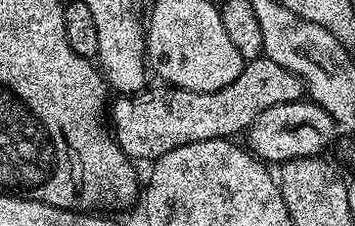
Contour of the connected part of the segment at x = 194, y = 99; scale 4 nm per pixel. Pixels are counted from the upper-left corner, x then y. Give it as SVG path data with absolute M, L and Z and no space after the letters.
M266 55L247 61L238 78L234 78L230 86L222 86L222 90L195 92L171 86L159 87L153 92L145 90L131 95L120 94L111 101L110 131L120 149L133 162L154 162L162 154L178 150L178 146L190 146L190 142L236 138L239 132L240 135L247 133L262 110L303 100L306 96L302 78L286 70L286 66L270 62Z

